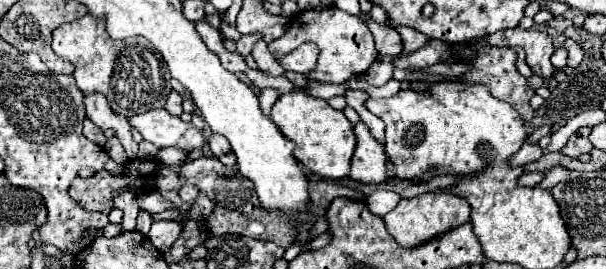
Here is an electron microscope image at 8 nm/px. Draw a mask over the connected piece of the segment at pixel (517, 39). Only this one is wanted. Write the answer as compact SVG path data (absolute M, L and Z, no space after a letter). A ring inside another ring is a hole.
M507 28L495 34L487 36L487 42L491 46L521 46L527 54L527 64L537 76L553 78L555 66L551 64L553 54L553 42L545 32L539 30L523 30L523 28Z

